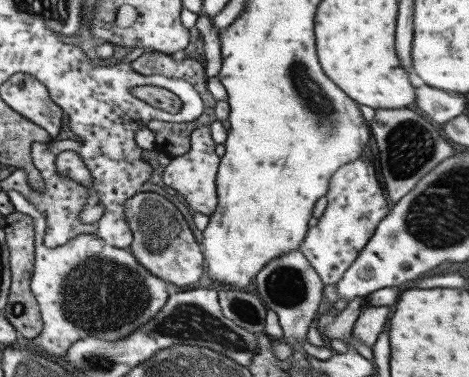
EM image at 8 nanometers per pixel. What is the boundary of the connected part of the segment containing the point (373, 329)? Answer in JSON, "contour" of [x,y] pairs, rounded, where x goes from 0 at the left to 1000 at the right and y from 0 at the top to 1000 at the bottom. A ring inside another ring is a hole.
{"contour":[[[780,809],[763,833],[746,878],[748,891],[793,920],[802,902],[802,886],[814,870],[814,854],[823,849],[827,817],[823,812]]]}

